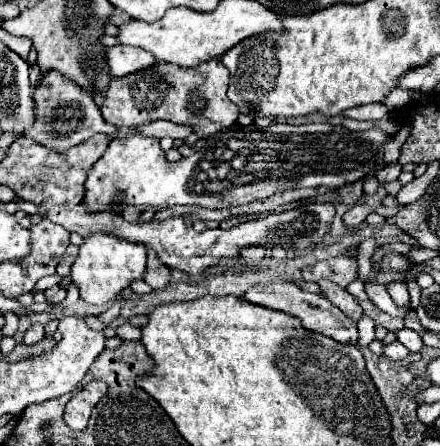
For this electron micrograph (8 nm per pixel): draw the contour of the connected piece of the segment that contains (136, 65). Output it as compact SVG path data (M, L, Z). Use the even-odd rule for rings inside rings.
M126 45L110 47L106 53L106 59L110 65L112 77L124 77L130 73L138 73L158 63L152 57L152 53L146 53L144 49L138 49L138 47L126 47Z

